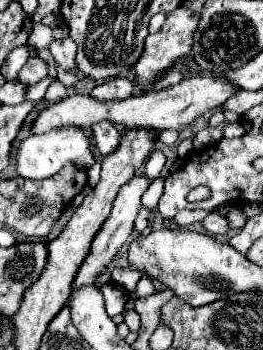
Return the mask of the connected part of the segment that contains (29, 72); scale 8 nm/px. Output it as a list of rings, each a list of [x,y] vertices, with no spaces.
[[[41,57],[29,59],[23,65],[23,69],[19,71],[19,79],[25,79],[25,83],[29,83],[29,85],[41,81],[43,77],[47,77],[47,63]]]

